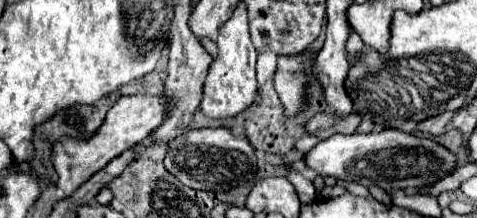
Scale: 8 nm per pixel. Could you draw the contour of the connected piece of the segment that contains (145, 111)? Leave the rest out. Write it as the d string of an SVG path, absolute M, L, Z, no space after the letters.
M122 96L108 110L104 124L96 130L96 136L88 140L64 140L64 144L56 144L52 148L52 164L58 172L58 188L68 198L80 184L84 184L92 174L102 170L112 158L140 144L146 136L150 136L164 120L168 108L168 100L164 96Z

